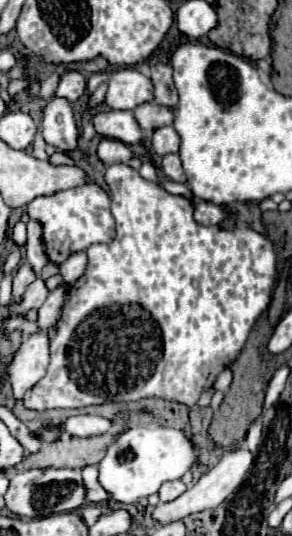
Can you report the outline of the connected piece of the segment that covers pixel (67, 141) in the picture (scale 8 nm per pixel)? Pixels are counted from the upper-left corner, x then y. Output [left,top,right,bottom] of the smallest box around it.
[42,97,78,151]

